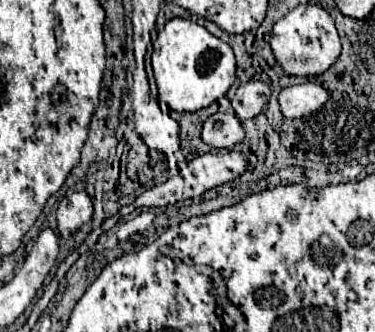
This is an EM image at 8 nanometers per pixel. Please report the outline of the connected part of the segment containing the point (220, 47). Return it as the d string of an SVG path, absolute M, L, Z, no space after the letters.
M172 18L166 22L154 46L152 68L158 94L174 112L198 112L210 106L220 100L236 80L236 59L232 48L192 20Z

